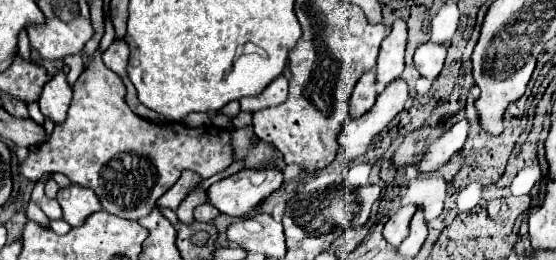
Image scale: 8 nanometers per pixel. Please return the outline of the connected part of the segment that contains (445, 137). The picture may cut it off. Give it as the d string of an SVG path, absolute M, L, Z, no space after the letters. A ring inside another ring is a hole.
M462 118L460 122L456 122L448 132L444 132L436 144L432 144L428 148L428 154L420 160L418 170L420 172L430 172L430 170L438 170L442 168L446 162L450 162L450 158L462 150L466 136L470 130L470 120Z

